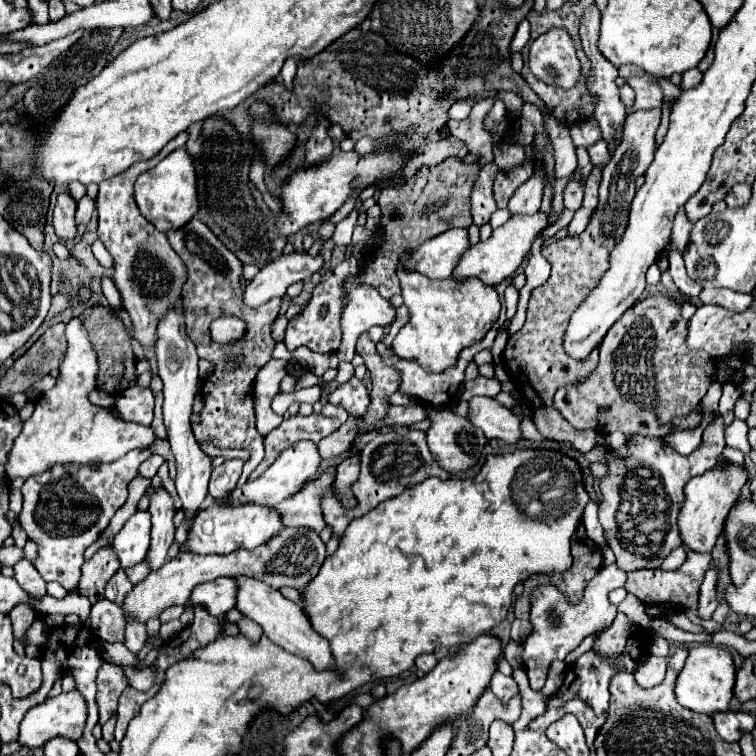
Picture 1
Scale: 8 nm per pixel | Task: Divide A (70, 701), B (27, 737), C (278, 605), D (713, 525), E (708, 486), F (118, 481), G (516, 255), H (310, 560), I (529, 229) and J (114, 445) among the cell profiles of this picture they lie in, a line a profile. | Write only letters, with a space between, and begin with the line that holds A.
A B
C
D E
F
G I
H
J

